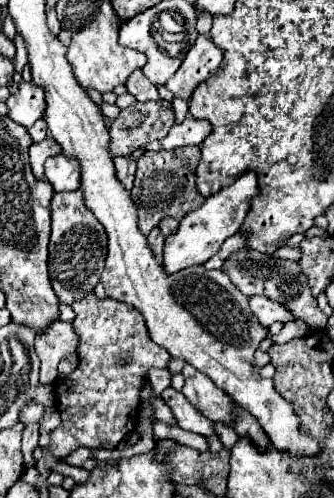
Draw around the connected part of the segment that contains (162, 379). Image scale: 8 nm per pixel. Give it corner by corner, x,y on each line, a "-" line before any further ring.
152,368
152,370
150,370
148,380
150,380
150,386
154,388
156,396
160,396
160,394
162,394
162,390
164,390
166,386
170,386
170,378
172,378
172,374
170,374
170,372
166,372
166,370
156,370
156,368

